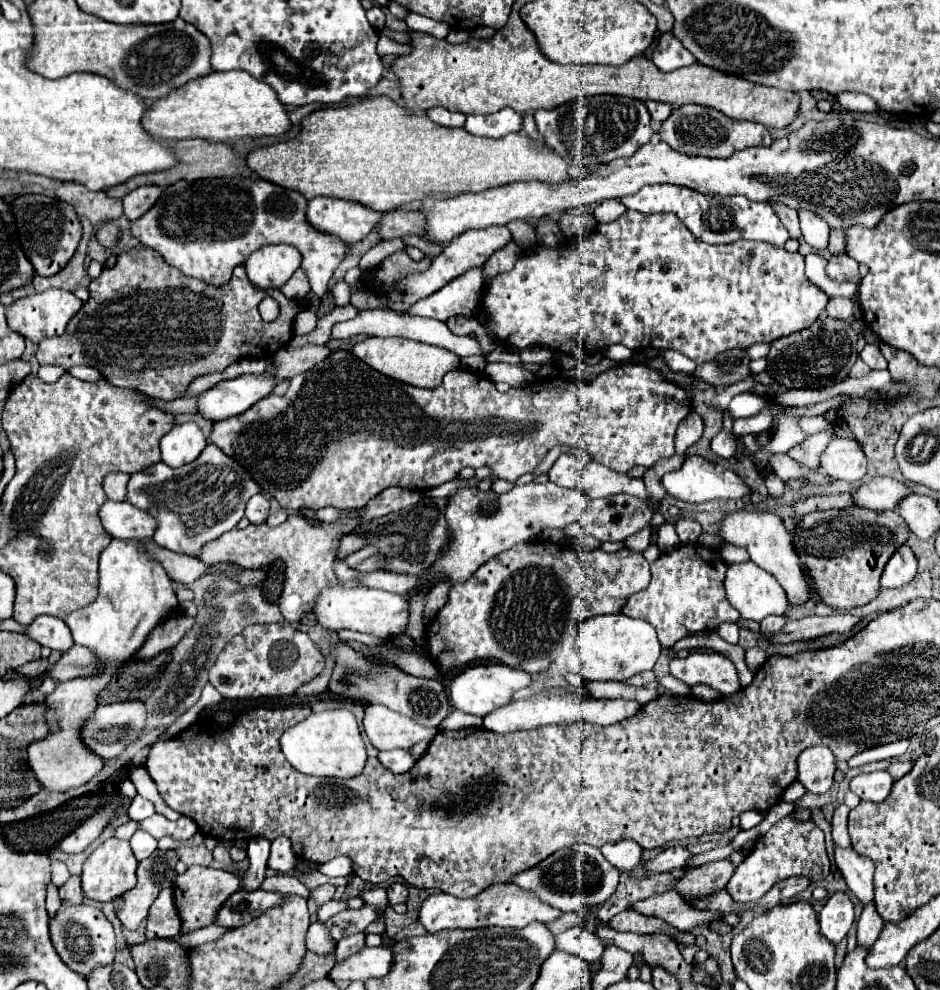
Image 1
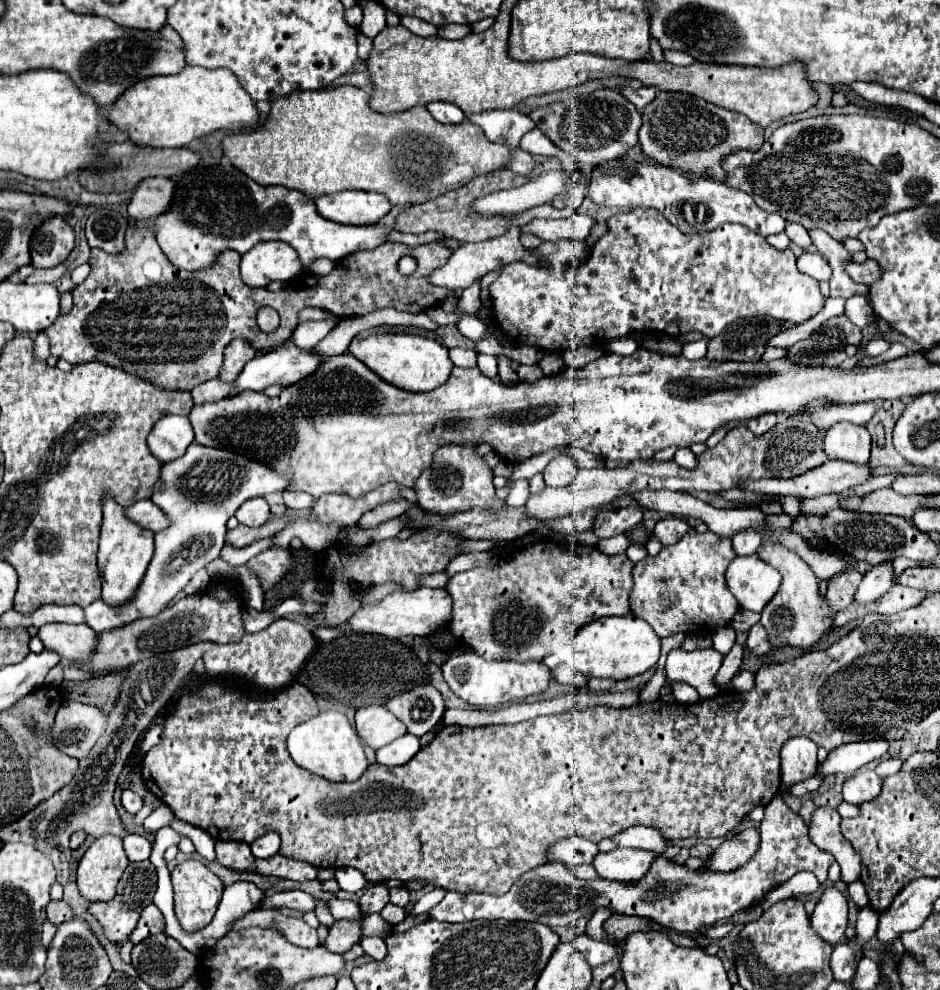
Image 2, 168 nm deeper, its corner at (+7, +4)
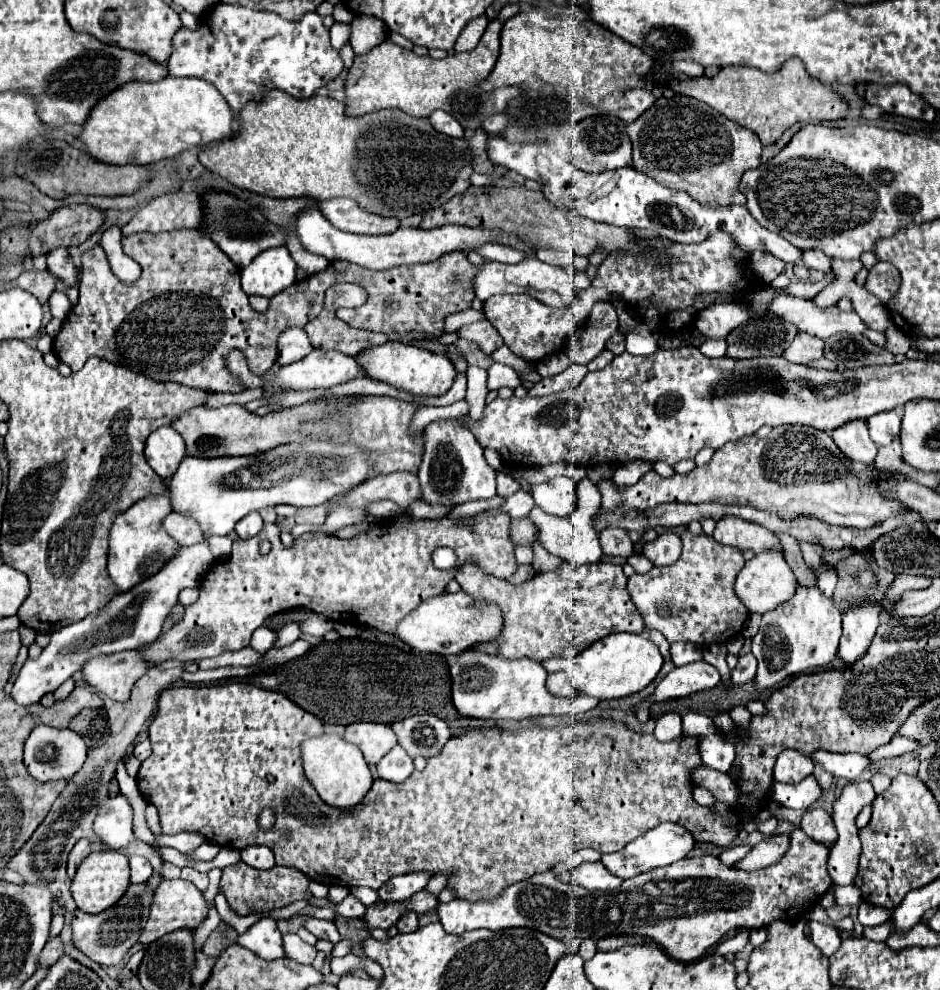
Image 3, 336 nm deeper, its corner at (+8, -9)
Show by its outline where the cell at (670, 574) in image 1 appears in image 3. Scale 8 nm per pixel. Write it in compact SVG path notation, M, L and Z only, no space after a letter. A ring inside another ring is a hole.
M681 533L681 557L669 567L653 567L645 575L629 577L629 595L637 605L645 627L657 629L669 643L689 641L695 645L725 643L743 629L749 615L747 607L735 595L735 577L745 565L741 549L717 543L709 535Z

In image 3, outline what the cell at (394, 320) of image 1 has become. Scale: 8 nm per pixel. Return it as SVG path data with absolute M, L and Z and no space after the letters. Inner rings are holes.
M299 327L285 329L277 341L277 349L279 349L279 357L277 357L279 365L295 363L305 355L309 355L309 351L313 351L307 333Z

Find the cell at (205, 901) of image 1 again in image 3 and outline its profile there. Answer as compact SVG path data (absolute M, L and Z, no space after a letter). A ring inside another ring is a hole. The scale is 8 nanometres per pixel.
M163 879L159 883L159 887L153 893L153 901L151 901L151 915L147 919L147 925L139 937L141 945L149 945L153 941L157 941L159 937L189 927L189 929L197 929L199 923L207 917L207 901L203 899L203 893L191 883L191 881L183 881L183 879Z

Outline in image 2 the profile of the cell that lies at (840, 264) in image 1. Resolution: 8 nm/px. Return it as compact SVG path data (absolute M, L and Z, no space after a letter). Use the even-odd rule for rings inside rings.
M850 260L844 264L844 272L858 284L872 284L878 280L878 264L868 260L862 264L856 264Z

